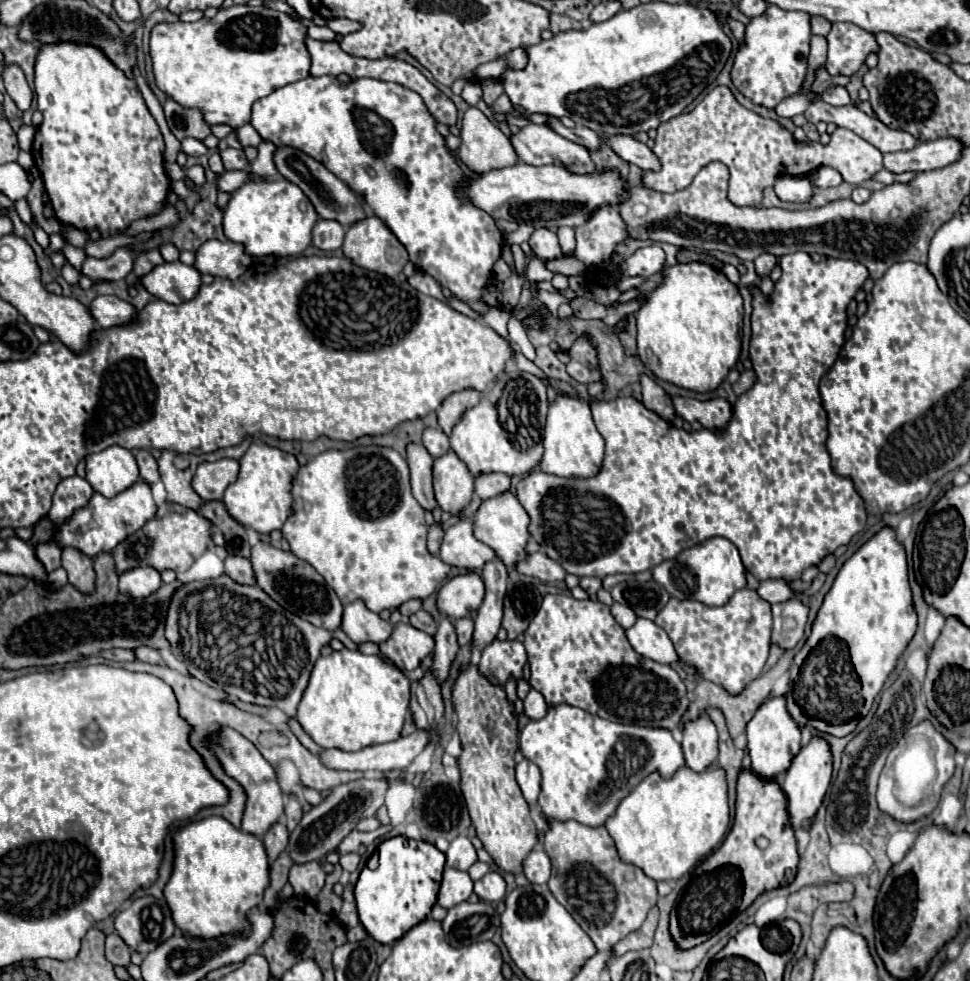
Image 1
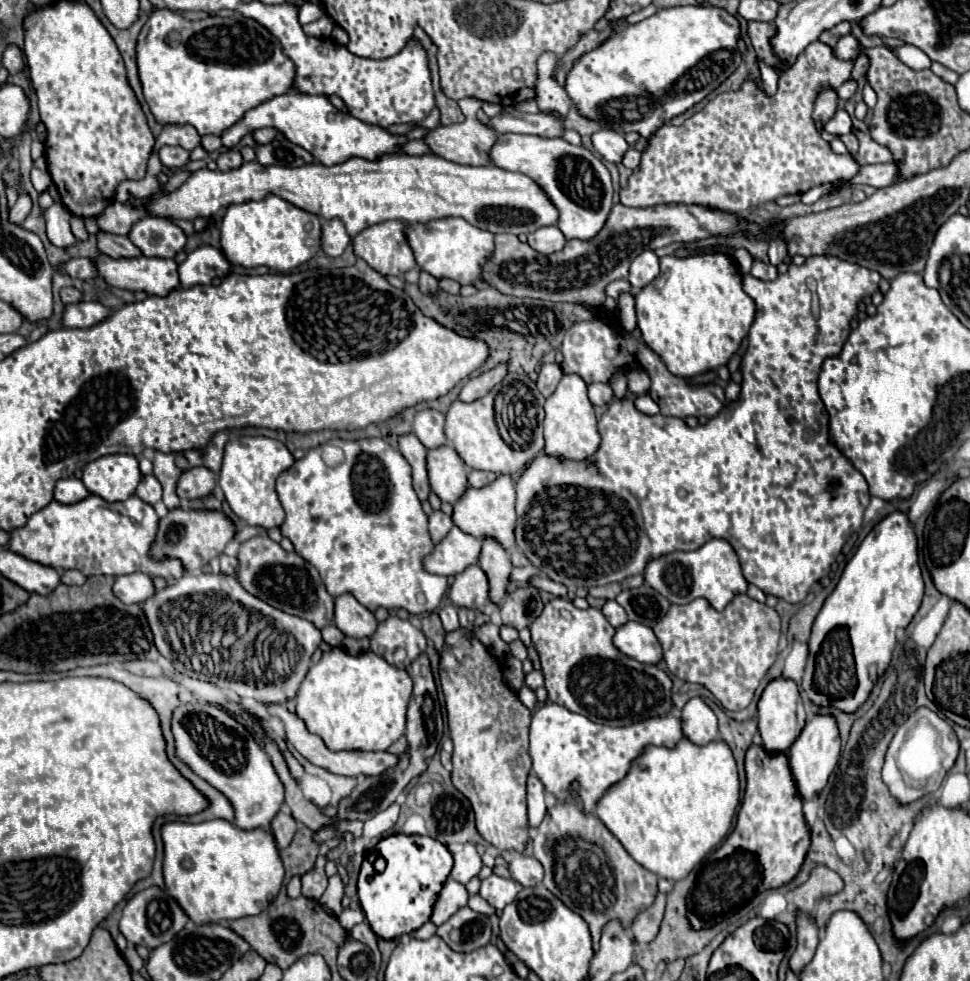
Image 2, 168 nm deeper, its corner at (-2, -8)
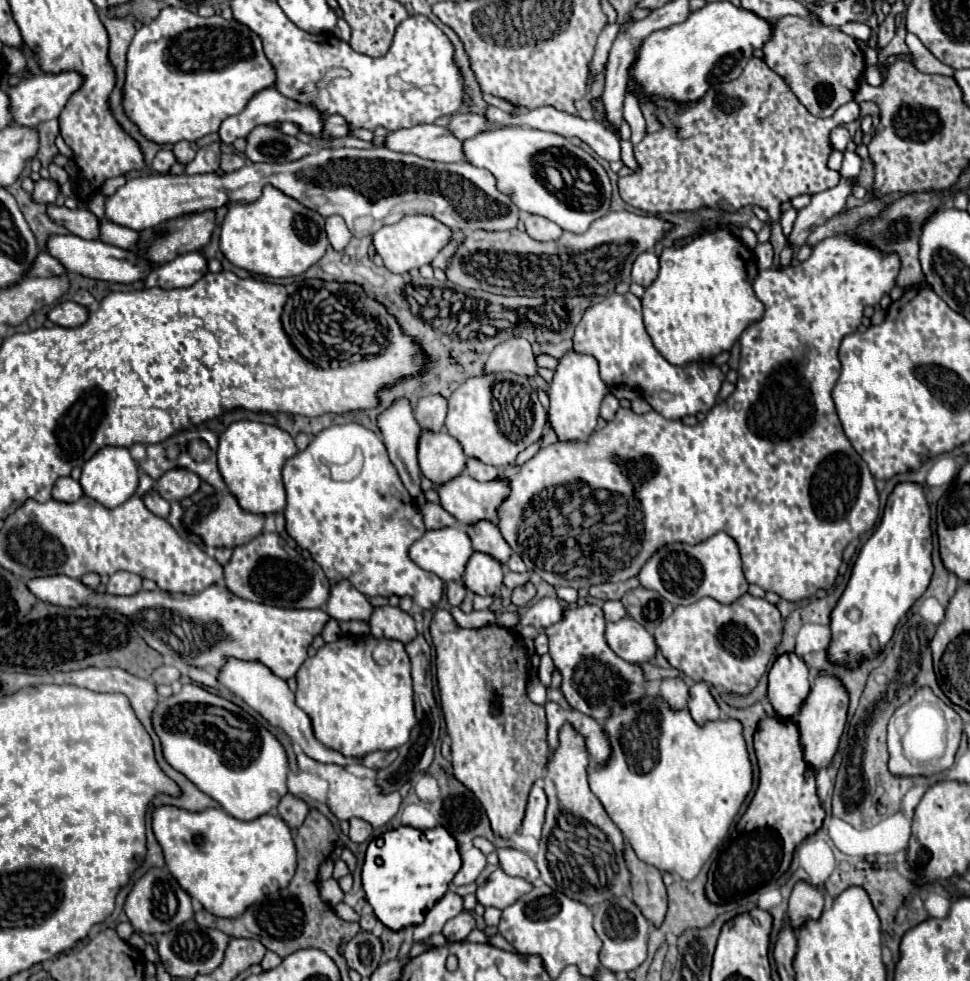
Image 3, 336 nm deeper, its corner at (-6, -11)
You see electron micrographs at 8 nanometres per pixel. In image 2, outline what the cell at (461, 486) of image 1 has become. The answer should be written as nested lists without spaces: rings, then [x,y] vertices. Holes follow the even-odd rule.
[[[440,445],[436,449],[428,449],[426,469],[430,489],[446,503],[456,501],[460,493],[464,493],[468,481],[468,465],[460,459],[452,445]]]

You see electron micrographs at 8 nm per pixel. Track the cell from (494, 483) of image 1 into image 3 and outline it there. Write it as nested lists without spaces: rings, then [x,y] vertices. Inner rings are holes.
[[[474,458],[468,460],[468,464],[466,464],[466,472],[468,472],[468,476],[472,476],[474,480],[480,480],[480,482],[496,480],[496,478],[498,478],[498,470],[496,470],[494,466],[482,464],[480,460],[474,460]]]

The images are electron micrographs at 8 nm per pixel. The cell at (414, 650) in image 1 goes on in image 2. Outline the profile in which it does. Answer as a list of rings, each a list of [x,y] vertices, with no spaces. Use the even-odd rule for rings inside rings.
[[[388,617],[380,621],[376,631],[370,635],[370,649],[380,653],[384,659],[392,663],[392,653],[396,649],[404,649],[408,661],[416,659],[426,649],[426,637],[408,621],[398,617]]]

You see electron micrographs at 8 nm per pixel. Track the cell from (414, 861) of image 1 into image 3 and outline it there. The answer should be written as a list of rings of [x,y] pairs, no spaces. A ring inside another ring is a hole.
[[[400,826],[384,832],[380,838],[382,840],[372,840],[366,850],[362,886],[376,918],[386,928],[398,932],[424,922],[426,912],[446,894],[448,884],[460,870],[460,854],[456,840],[442,826],[432,830]],[[378,858],[382,860],[382,866],[378,866]]]

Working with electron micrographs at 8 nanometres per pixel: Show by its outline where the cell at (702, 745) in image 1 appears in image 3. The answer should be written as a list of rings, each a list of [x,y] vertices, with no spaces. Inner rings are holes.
[[[696,682],[690,688],[688,710],[692,720],[696,720],[696,724],[706,724],[708,720],[720,720],[720,708],[710,696],[708,686],[704,682]]]

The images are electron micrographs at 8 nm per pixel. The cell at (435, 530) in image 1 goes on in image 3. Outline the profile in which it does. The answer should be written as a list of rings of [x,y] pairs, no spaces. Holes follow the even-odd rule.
[[[428,502],[424,508],[420,508],[420,512],[424,514],[424,524],[428,530],[440,530],[440,528],[448,528],[448,526],[458,524],[440,504]]]

